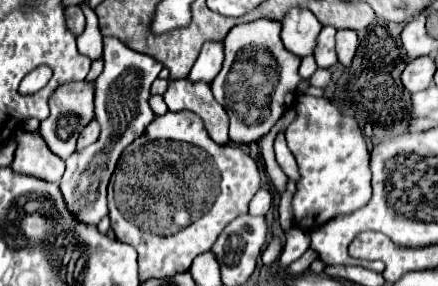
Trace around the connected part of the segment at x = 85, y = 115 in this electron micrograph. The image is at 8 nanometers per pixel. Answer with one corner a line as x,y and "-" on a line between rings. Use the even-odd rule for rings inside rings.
89,81
63,83
51,95
51,115
49,115
49,119
41,121
41,125
39,125
37,119
27,119
27,121
23,121
23,125
25,125
27,131
37,131
37,127
39,127
39,133
45,139
47,147
55,155
59,155
61,159
67,159
75,151
75,141
77,141
79,133
95,117
95,113
93,113
93,97
95,97
95,85
89,83

